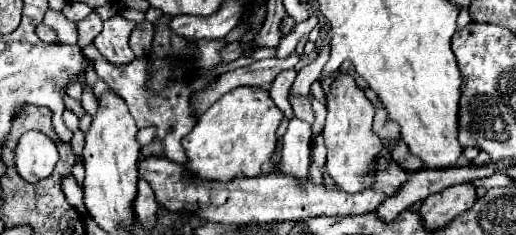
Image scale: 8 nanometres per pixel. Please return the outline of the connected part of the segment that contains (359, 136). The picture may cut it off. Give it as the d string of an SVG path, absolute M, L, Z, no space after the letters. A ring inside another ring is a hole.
M337 72L327 92L327 122L323 128L323 140L327 146L327 172L335 184L345 192L359 192L373 184L373 160L383 152L379 136L373 132L375 106L367 100L365 92L355 84L355 78Z

